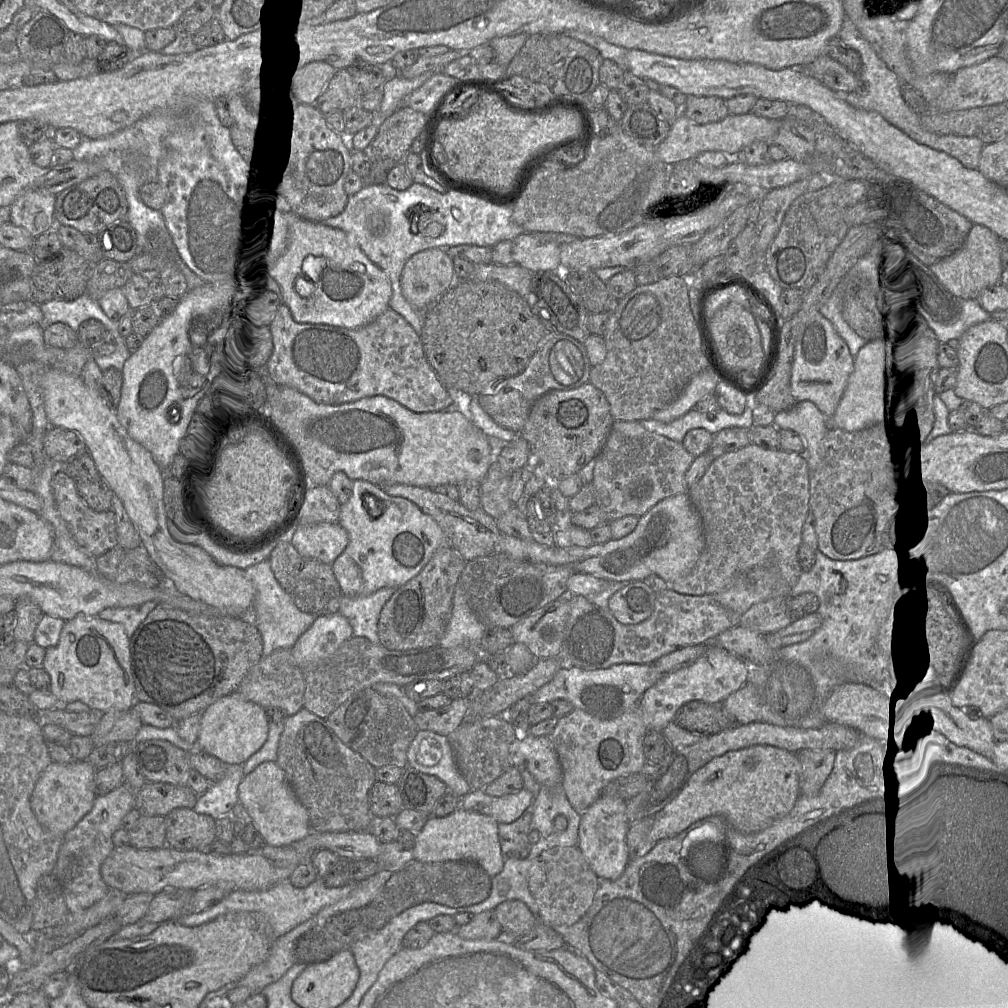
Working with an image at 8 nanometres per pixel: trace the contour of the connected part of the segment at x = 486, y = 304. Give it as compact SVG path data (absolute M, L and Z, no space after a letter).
M467 279L465 281L458 281L454 283L432 305L423 310L423 326L419 336L425 358L435 371L441 384L449 392L462 391L470 395L479 396L483 394L487 388L492 387L494 384L521 374L545 338L546 329L543 323L532 314L528 303L516 291L511 290L500 282L486 282L476 279Z

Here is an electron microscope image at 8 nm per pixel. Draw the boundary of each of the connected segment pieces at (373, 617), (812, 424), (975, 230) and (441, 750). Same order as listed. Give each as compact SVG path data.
M385 587L365 596L348 597L342 594L338 613L347 618L354 636L380 645L378 620L383 606L395 591L394 587Z
M811 401L796 402L789 410L775 413L774 425L779 430L792 430L806 443L805 458L809 472L815 471L822 457L822 444L828 432L828 420Z
M973 224L963 245L951 256L939 261L929 271L950 293L961 300L977 299L983 289L999 284L1004 269L1001 264L1001 239L989 228Z
M418 730L408 748L407 762L409 767L439 778L447 785L449 792L458 798L469 793L470 787L455 763L449 737L428 730Z

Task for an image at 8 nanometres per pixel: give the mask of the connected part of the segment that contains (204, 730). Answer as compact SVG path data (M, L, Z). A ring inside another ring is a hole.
M238 691L223 696L201 714L197 747L225 764L243 765L266 742L269 720L265 709L243 698Z

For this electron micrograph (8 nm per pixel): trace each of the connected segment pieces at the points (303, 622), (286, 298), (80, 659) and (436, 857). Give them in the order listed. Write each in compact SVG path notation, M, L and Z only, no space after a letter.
M269 560L261 561L244 570L255 587L252 623L262 638L263 657L278 649L291 649L298 638L313 624L316 615L303 612L295 606L291 597L277 582Z
M293 216L293 222L290 222L290 238L286 249L267 265L266 275L278 285L282 293L282 303L280 304L289 308L292 318L298 323L326 324L334 327L356 329L370 323L386 311L389 308L389 300L392 295L388 275L367 258L354 237L347 236L340 229L326 226L320 222L308 221L297 216Z
M86 615L65 621L58 643L45 650L43 668L50 676L49 691L61 705L81 701L90 709L104 713L125 711L137 702L131 674L130 638L120 623Z
M461 806L445 817L428 817L423 829L416 837L413 848L414 860L425 863L446 861L469 861L481 866L491 878L504 867L506 856L502 853L498 823L490 816Z

